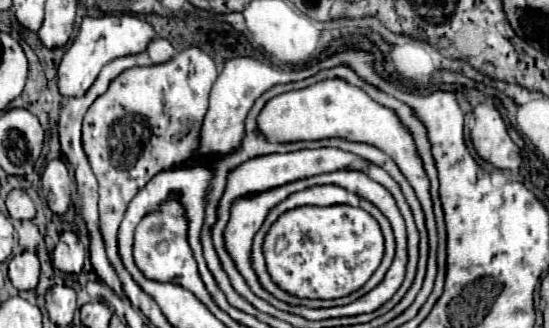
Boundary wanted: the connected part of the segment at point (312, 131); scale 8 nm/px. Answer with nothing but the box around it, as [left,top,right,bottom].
[258,79,432,209]

